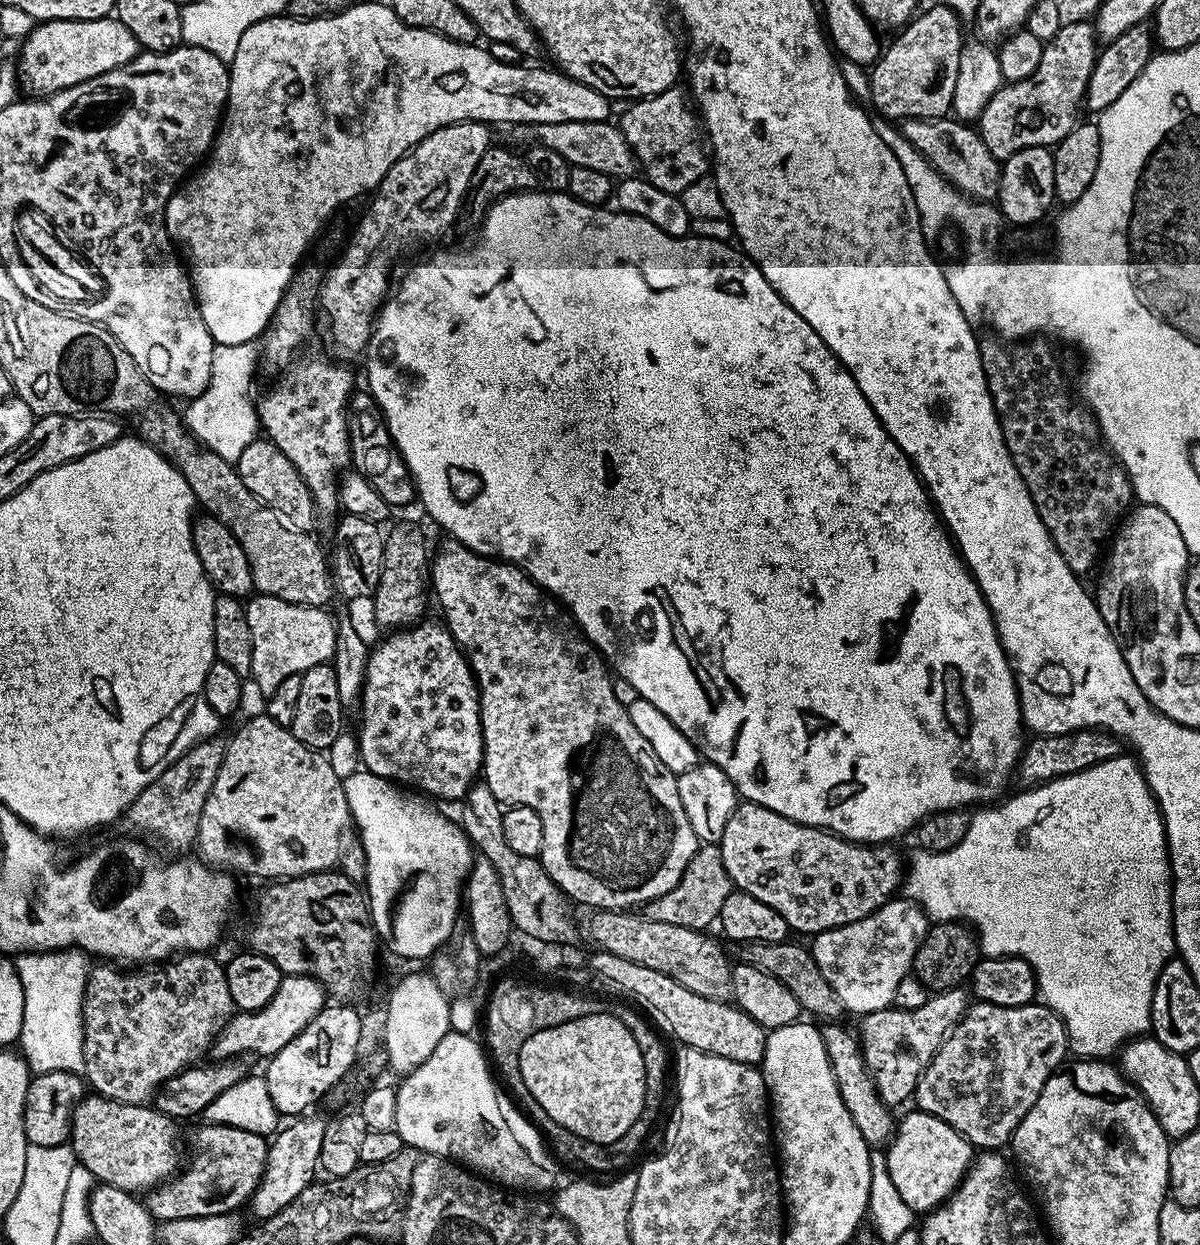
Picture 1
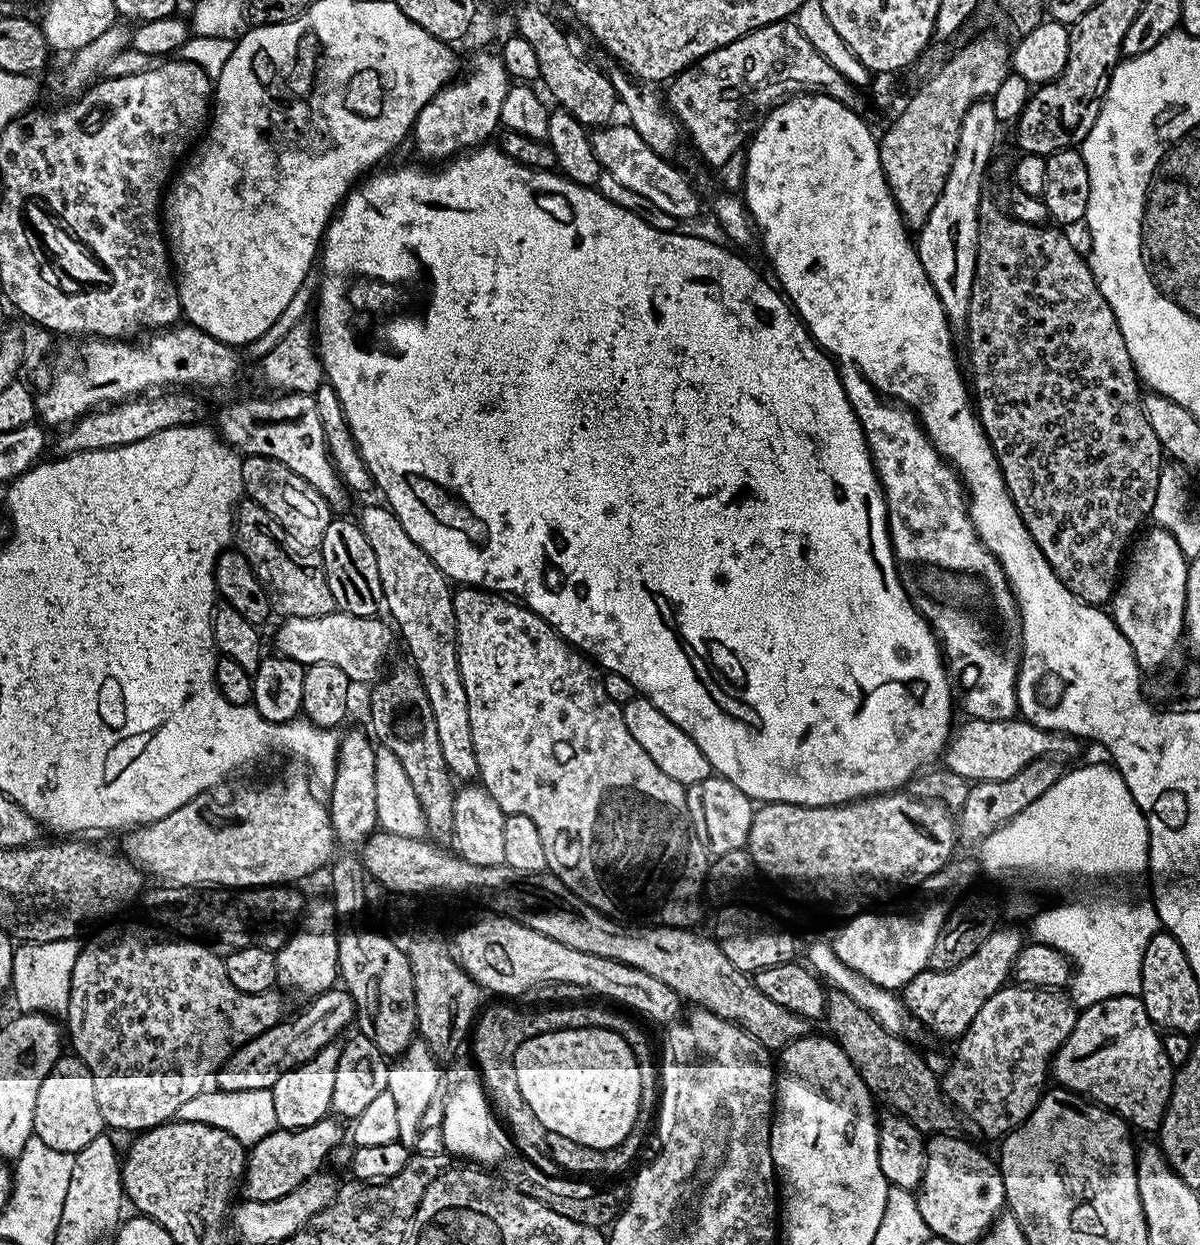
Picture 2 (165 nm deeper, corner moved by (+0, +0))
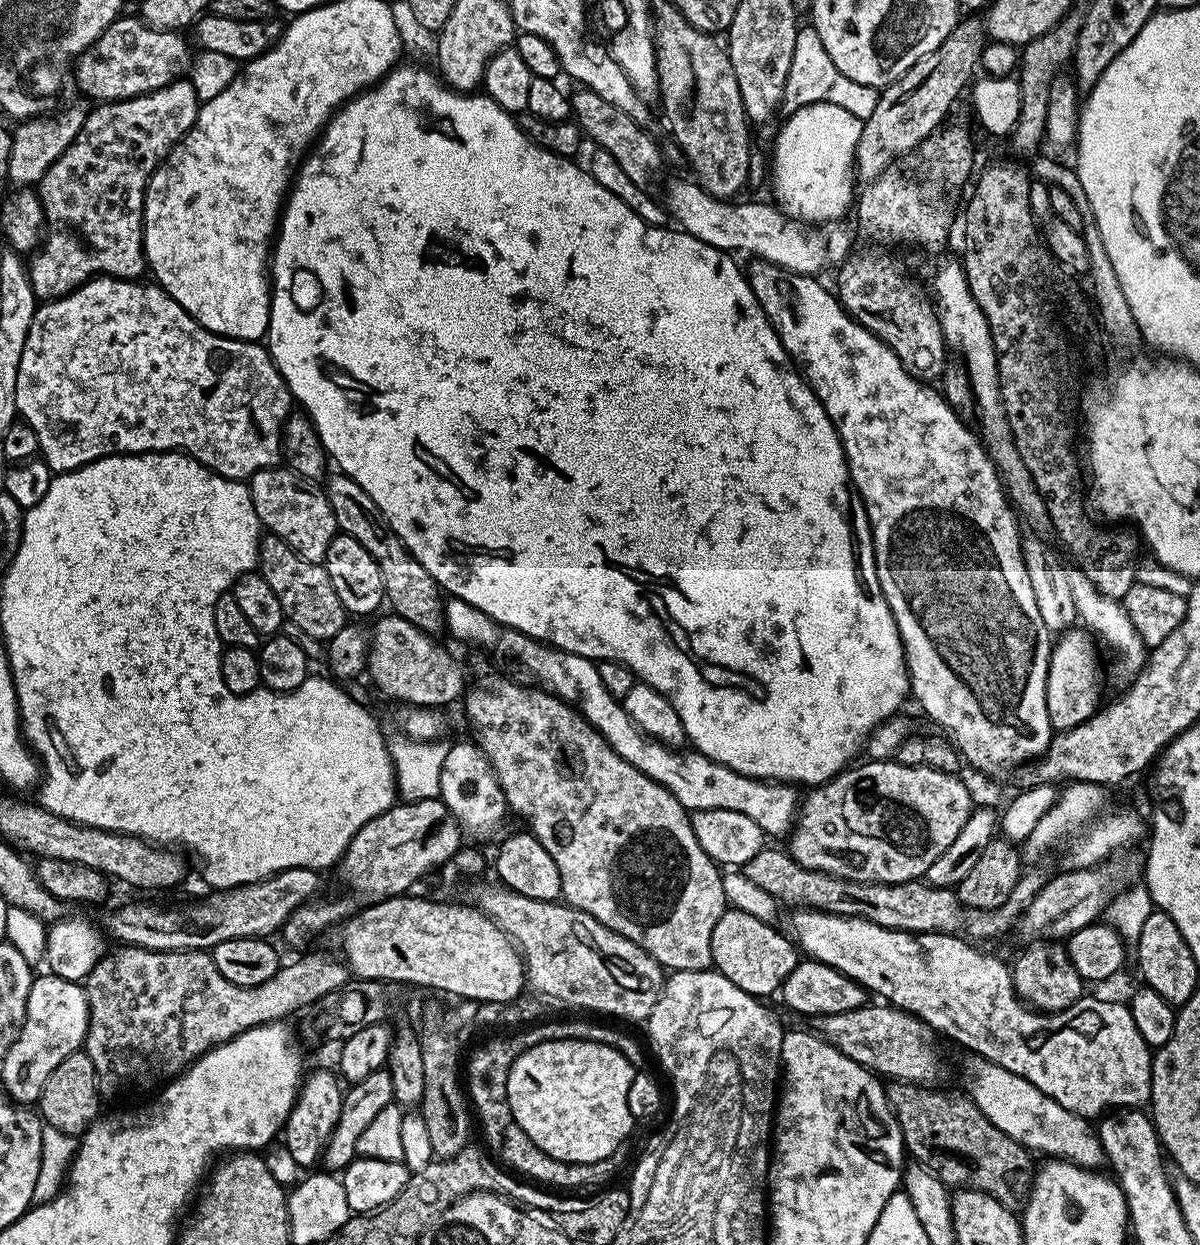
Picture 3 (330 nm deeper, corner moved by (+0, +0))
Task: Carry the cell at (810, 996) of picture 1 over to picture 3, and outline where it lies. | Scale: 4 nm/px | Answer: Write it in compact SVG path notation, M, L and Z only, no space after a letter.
M903 1082L887 1085L888 1105L902 1130L907 1155L942 1178L949 1189L985 1192L1002 1202L1002 1206L1019 1209L1032 1191L1034 1163L1029 1149L1002 1134L967 1095L955 1096L952 1092L935 1092L934 1089Z

